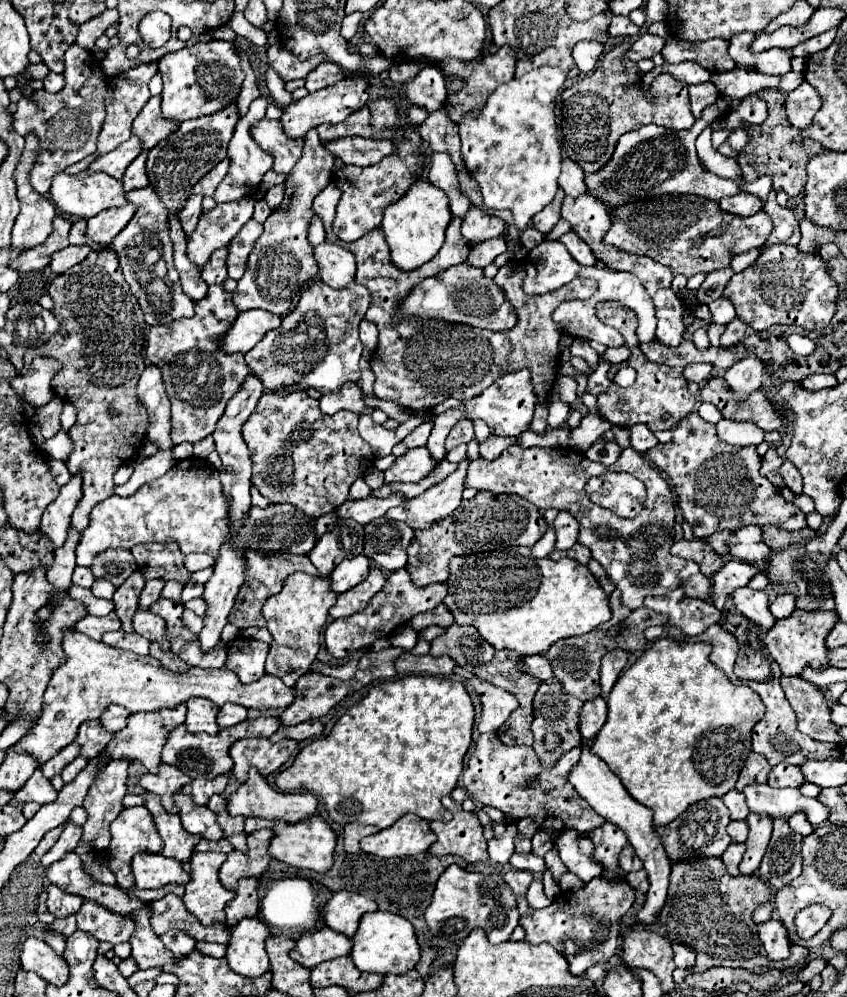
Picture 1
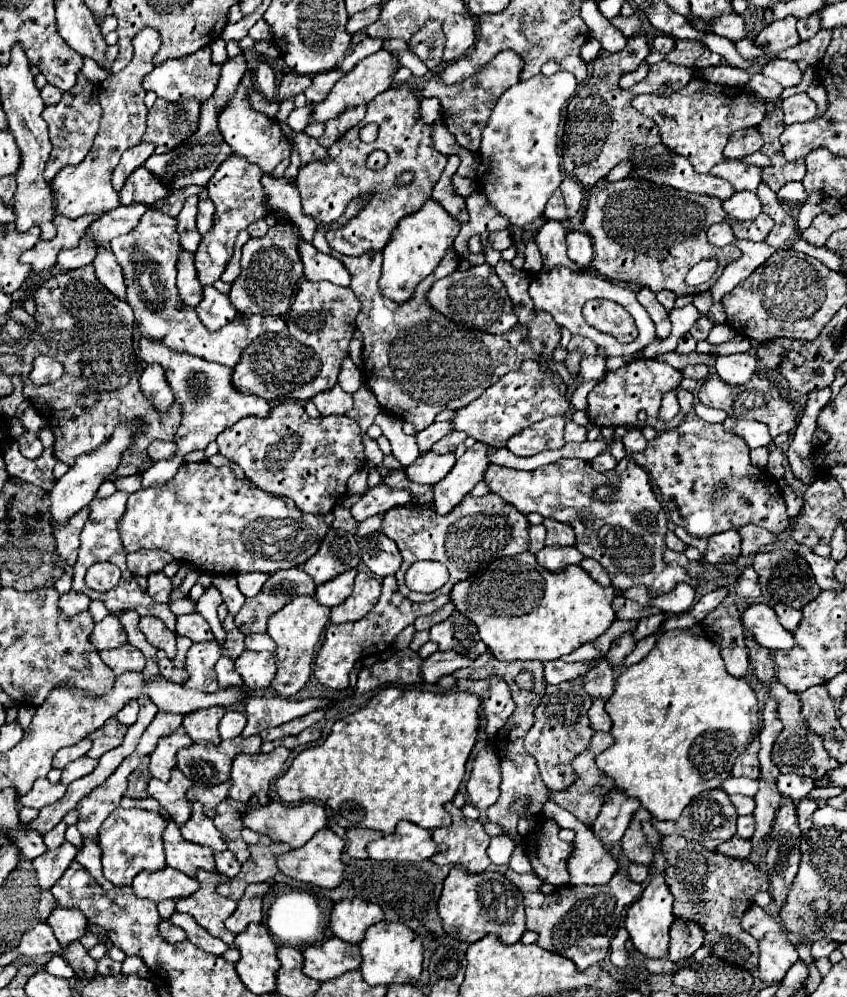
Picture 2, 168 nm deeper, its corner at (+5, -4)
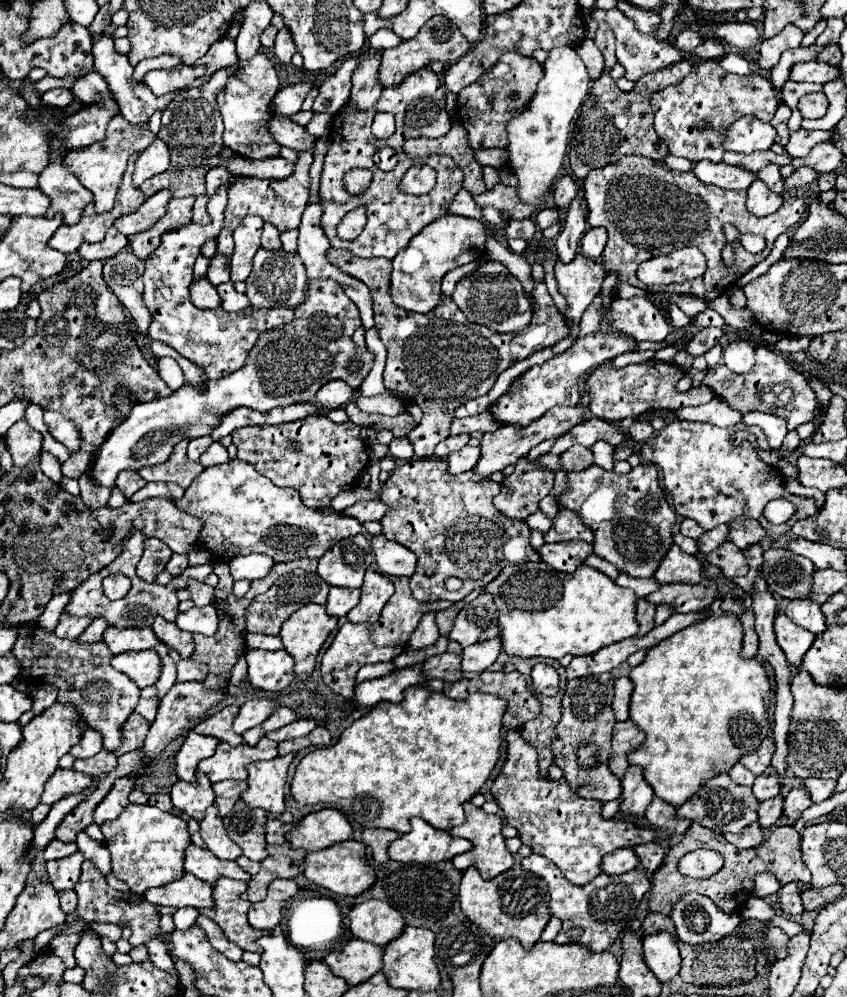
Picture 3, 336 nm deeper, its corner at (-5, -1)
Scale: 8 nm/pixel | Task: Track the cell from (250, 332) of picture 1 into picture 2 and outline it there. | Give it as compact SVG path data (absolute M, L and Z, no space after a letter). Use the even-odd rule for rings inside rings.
M148 212L142 216L138 228L126 236L118 236L110 242L110 248L124 270L128 286L128 304L134 310L140 334L148 340L162 342L174 352L184 352L198 356L208 362L218 362L222 366L234 368L240 360L242 350L264 332L280 332L284 328L284 318L280 316L260 316L260 314L238 314L230 324L220 330L208 330L196 316L196 310L182 304L176 288L176 262L182 254L180 234L176 232L174 218L162 216L162 212Z

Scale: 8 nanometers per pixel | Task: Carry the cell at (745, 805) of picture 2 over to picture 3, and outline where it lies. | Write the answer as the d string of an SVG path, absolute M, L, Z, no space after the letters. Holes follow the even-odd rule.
M768 767L760 777L756 777L756 783L752 787L754 791L754 797L762 803L766 799L772 799L780 793L780 785L778 785L778 777L776 777L776 771L772 767Z

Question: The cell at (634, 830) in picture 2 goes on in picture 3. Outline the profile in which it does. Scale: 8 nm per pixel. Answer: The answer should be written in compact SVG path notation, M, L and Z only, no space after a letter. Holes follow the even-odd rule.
M654 797L654 801L646 809L646 823L654 831L658 831L658 833L662 833L666 837L682 835L690 827L690 821L688 819L676 819L674 813L676 813L676 809L672 805L668 805L662 799Z

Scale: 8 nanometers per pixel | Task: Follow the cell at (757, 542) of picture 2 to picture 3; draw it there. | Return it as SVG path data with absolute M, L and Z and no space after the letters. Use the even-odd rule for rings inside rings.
M742 517L742 519L736 519L730 523L728 539L740 549L748 549L750 545L760 543L764 537L766 537L764 527L748 517Z

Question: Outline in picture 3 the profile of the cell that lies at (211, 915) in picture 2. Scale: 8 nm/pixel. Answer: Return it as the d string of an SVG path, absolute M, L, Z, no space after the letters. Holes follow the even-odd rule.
M220 877L216 885L212 887L214 907L212 909L200 909L200 915L206 915L208 919L216 921L226 937L240 945L244 951L258 951L262 949L256 945L256 939L264 935L264 931L256 931L248 925L246 913L248 913L248 899L242 899L242 893L246 891L246 881L236 881L228 877Z

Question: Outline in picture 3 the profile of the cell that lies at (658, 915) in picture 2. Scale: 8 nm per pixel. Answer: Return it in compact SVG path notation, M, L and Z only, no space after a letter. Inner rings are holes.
M656 931L642 937L644 961L660 981L670 981L680 971L678 939L668 931Z

